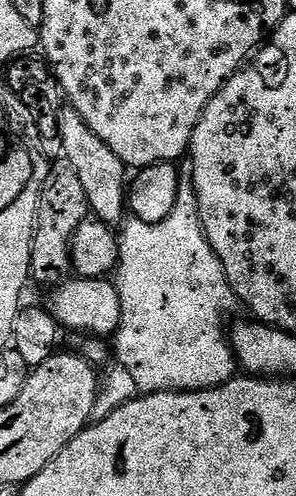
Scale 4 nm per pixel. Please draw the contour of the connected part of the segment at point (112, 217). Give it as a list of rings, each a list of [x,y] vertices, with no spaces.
[[[66,107],[58,114],[59,139],[63,143],[62,157],[65,164],[80,175],[80,183],[84,186],[84,195],[90,204],[90,212],[105,225],[118,227],[123,224],[128,213],[128,167],[115,155],[112,147],[99,139],[92,127],[80,119],[75,109]]]

